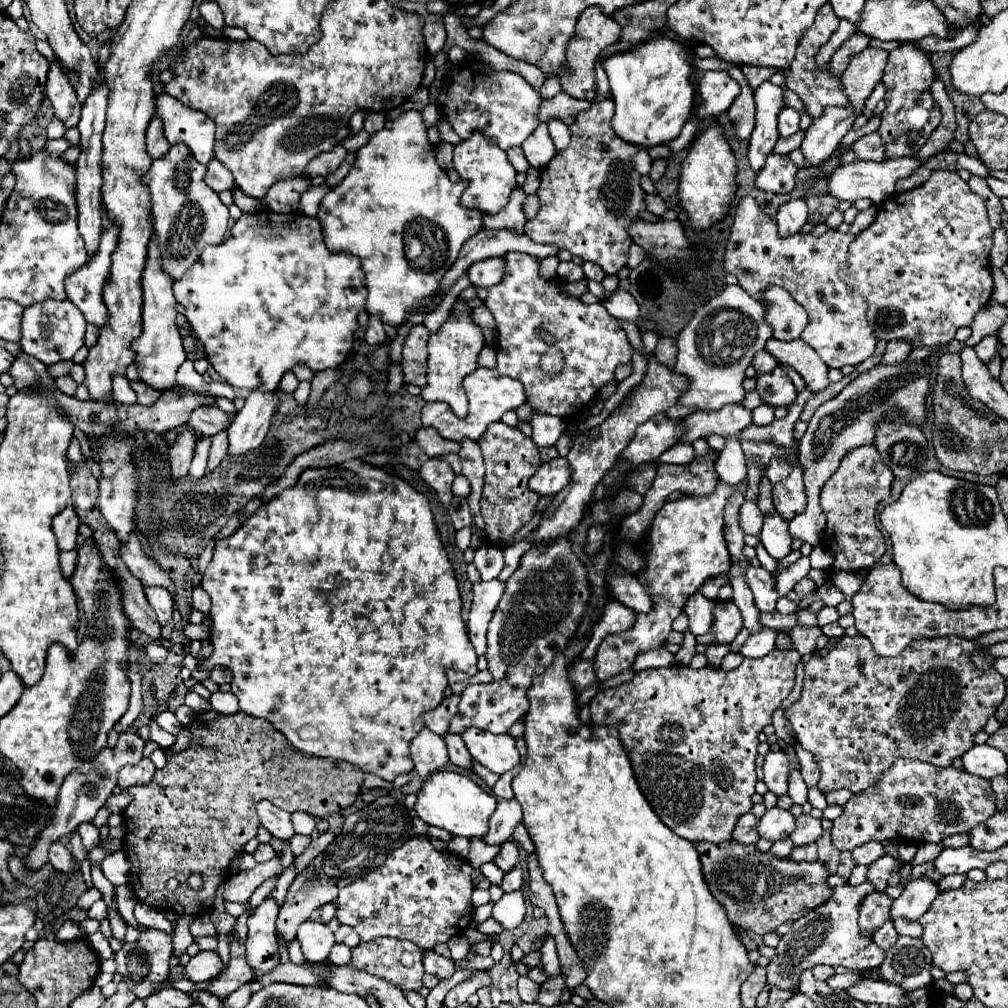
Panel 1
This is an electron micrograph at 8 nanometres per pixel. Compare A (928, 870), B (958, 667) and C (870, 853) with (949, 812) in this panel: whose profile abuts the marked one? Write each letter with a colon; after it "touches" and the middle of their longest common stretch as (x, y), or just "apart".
A: apart
B: touches (893, 764)
C: touches (866, 844)

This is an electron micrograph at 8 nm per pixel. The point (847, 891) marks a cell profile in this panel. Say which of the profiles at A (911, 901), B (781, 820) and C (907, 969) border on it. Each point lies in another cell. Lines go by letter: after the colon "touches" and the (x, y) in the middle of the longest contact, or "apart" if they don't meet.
A: apart
B: apart
C: touches (882, 960)

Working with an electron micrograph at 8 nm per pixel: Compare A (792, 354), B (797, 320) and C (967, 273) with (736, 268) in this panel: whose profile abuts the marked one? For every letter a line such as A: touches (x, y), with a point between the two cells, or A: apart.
A: touches (814, 351)
B: touches (792, 299)
C: touches (858, 290)

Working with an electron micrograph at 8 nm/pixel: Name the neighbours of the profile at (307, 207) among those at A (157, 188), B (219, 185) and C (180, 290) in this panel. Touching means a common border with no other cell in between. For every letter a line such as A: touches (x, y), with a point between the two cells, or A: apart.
A: apart
B: apart
C: touches (306, 214)

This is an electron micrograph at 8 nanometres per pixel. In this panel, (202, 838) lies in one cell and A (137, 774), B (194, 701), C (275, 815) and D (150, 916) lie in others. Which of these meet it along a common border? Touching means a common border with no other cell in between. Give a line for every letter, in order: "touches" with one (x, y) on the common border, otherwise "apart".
A: touches (143, 783)
B: touches (202, 712)
C: touches (270, 803)
D: touches (151, 906)

